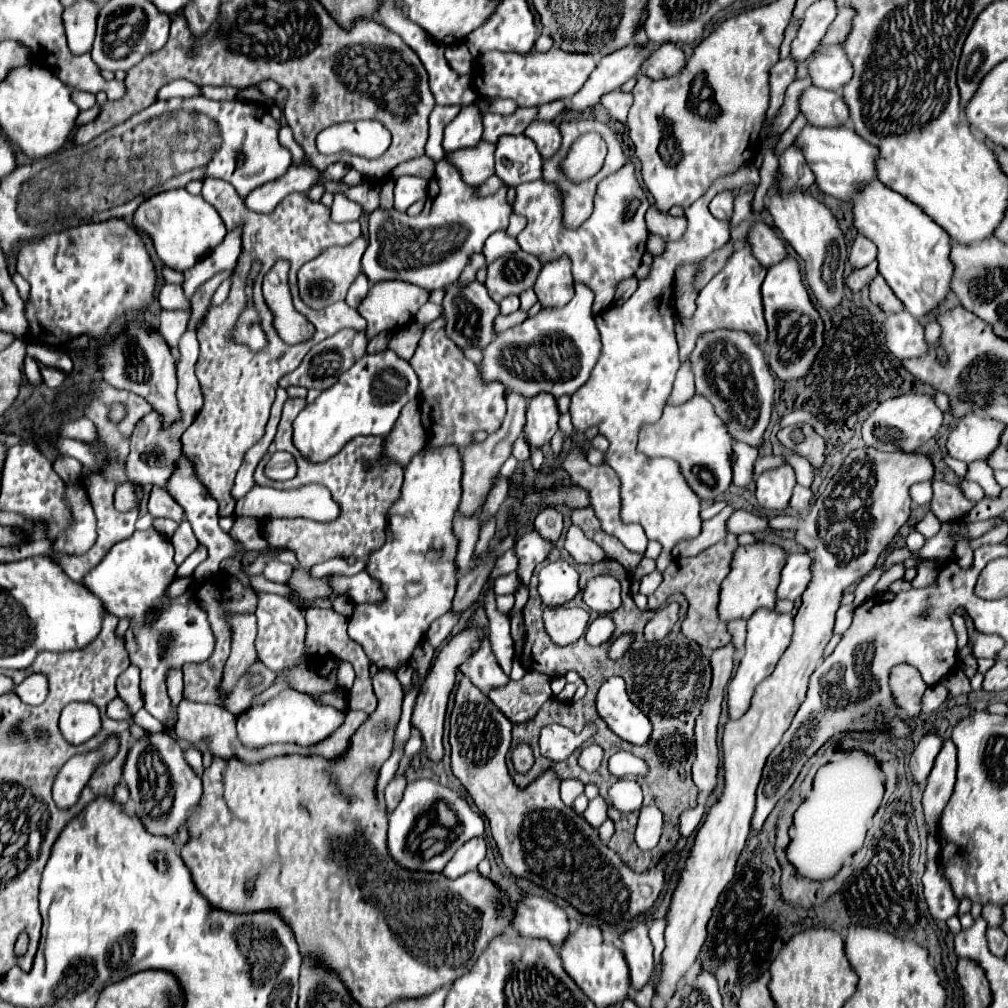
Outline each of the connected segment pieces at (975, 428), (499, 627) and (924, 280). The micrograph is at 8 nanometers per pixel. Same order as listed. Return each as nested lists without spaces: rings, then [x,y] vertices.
[[[967,414],[957,420],[947,438],[947,450],[953,458],[963,462],[985,460],[993,448],[997,448],[999,434],[1005,424],[989,416]]]
[[[493,590],[487,592],[485,596],[485,612],[489,618],[489,642],[491,642],[491,652],[497,658],[497,664],[503,668],[505,674],[511,672],[511,662],[515,656],[513,650],[513,638],[509,634],[509,618],[501,614],[495,606],[495,594]]]
[[[873,180],[873,184],[867,184],[853,200],[853,226],[877,244],[879,274],[915,318],[923,318],[939,308],[951,292],[953,278],[953,262],[949,258],[953,242],[939,224],[905,196]]]

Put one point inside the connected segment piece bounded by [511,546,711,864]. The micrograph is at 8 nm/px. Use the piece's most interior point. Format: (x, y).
(669, 680)

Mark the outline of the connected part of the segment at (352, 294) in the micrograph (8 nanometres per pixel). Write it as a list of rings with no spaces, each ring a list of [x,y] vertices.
[[[359,274],[357,280],[351,284],[349,288],[349,294],[347,294],[347,304],[351,308],[357,308],[361,304],[361,300],[367,296],[369,292],[370,283],[369,280],[365,280],[365,274]]]

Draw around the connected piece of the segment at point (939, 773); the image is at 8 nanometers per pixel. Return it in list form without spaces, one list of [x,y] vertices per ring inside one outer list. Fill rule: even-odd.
[[[945,740],[937,756],[937,764],[929,774],[927,788],[923,792],[923,810],[927,824],[929,820],[933,820],[933,816],[939,816],[947,806],[955,786],[955,772],[957,772],[957,748],[951,740]]]

